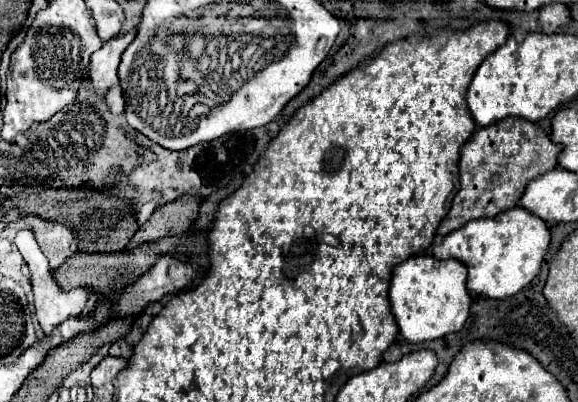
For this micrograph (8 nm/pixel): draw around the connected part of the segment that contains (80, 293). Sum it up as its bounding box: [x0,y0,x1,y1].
[16,230,96,336]

